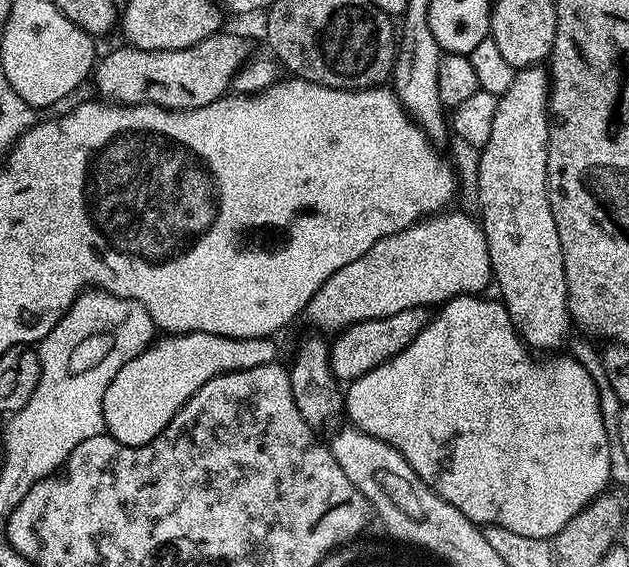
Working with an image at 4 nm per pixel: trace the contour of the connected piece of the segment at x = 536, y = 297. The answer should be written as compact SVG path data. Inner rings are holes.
M535 66L532 68L517 69L512 78L512 86L508 86L508 90L504 90L504 94L498 97L498 105L496 106L496 118L492 121L492 135L488 138L488 142L480 150L479 154L479 184L477 192L477 207L482 207L482 216L480 215L480 223L486 241L488 242L488 258L490 259L490 270L492 273L493 283L498 284L497 295L500 302L506 307L506 313L510 315L510 320L514 323L514 328L518 331L522 338L522 343L531 350L537 350L539 353L550 354L567 343L568 337L571 335L572 321L570 313L566 310L566 299L568 298L568 286L566 285L566 275L564 274L564 249L560 246L560 234L556 226L556 218L552 214L552 206L548 198L548 190L546 189L546 171L548 170L548 134L550 133L550 73L545 67Z

